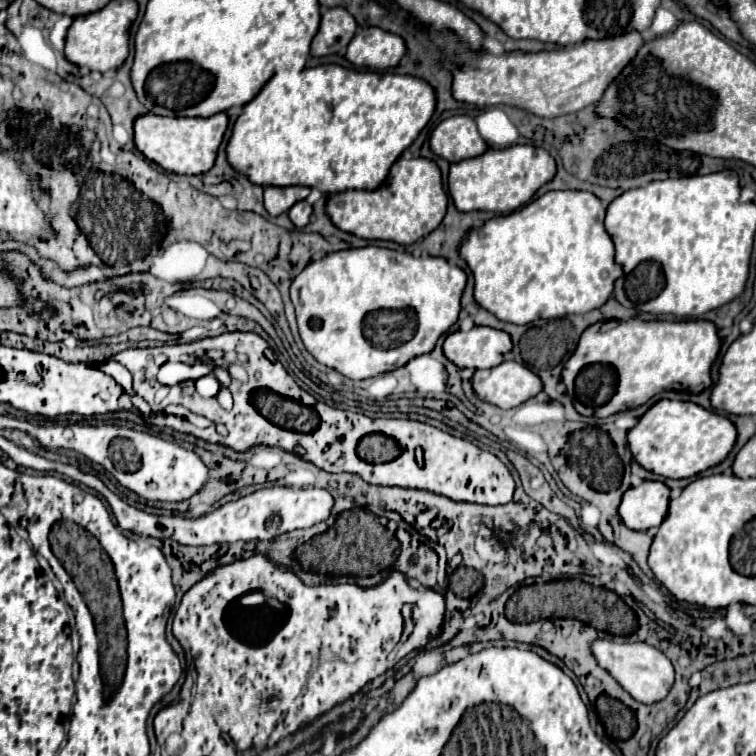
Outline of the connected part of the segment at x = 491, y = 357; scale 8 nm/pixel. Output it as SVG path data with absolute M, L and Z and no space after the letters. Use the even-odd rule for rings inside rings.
M474 326L468 332L456 330L444 340L444 354L458 368L492 368L500 364L502 356L510 350L510 336L486 326Z

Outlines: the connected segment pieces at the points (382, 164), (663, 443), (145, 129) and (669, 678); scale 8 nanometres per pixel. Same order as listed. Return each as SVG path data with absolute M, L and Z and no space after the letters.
M324 64L324 66L316 66L316 68L304 68L298 74L290 74L290 72L278 72L274 74L264 88L242 108L242 114L238 116L234 128L232 128L232 136L228 140L226 146L226 158L230 162L230 166L248 176L248 180L252 184L258 186L308 186L308 188L318 188L324 194L336 194L336 192L344 192L344 190L372 190L378 188L384 178L388 176L390 166L394 164L394 160L402 154L404 148L408 148L416 136L420 134L420 130L428 124L432 112L436 106L436 96L434 90L420 78L414 76L400 76L400 74L380 74L380 72L360 72L360 70L346 70L338 64Z
M658 400L628 432L626 440L634 460L642 468L664 478L690 478L728 456L736 442L736 428L726 416L708 412L694 402Z
M218 112L208 118L164 118L156 114L142 114L134 120L134 144L148 160L162 166L166 172L202 174L212 168L226 128L226 112Z
M596 640L592 644L592 652L598 664L612 674L612 678L638 702L654 704L668 696L674 684L674 666L672 662L654 646L646 642L612 642L612 640Z

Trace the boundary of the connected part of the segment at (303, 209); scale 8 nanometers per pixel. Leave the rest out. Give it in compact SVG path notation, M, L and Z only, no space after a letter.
M306 200L296 202L296 204L288 210L288 216L290 216L290 220L292 220L292 224L294 224L296 228L304 228L304 226L308 224L310 214L312 214L312 206L310 206Z

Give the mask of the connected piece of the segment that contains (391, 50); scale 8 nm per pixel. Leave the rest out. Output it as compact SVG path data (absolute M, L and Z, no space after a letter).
M366 28L352 38L352 42L348 44L346 58L356 66L388 70L398 66L404 52L406 46L400 36L384 32L380 28Z

